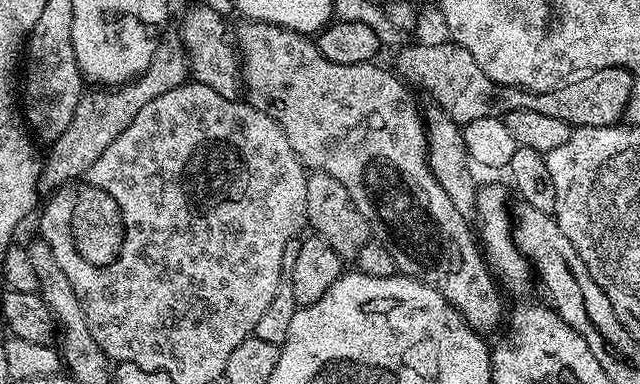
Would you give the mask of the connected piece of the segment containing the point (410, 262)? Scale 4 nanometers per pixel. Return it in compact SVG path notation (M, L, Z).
M249 20L243 21L241 24L243 26L236 30L236 45L242 64L244 94L250 105L256 107L260 112L272 116L272 120L276 120L276 124L280 124L284 136L288 136L288 144L292 144L292 152L296 152L296 156L301 160L303 166L319 174L332 176L336 180L340 180L340 184L344 184L344 188L348 192L352 204L360 212L360 216L364 216L364 220L370 222L371 235L377 241L382 242L384 248L388 248L388 252L392 252L392 260L396 260L398 270L401 273L405 274L407 278L415 278L432 288L436 288L436 292L440 292L440 296L444 296L458 309L462 319L475 332L483 336L490 336L490 333L502 322L502 298L498 295L500 288L495 277L490 273L483 253L480 251L480 244L475 233L473 236L470 232L470 226L466 223L469 222L467 215L461 214L456 208L456 204L452 204L448 192L444 192L444 188L440 188L436 176L430 171L428 135L426 133L424 114L420 106L418 110L417 100L410 95L412 93L411 87L403 82L393 69L387 68L385 70L384 67L378 66L379 64L374 62L332 64L332 60L328 60L328 56L324 56L320 52L318 43L313 37L297 34L295 30L289 30L283 26L268 24L267 22L251 22Z

